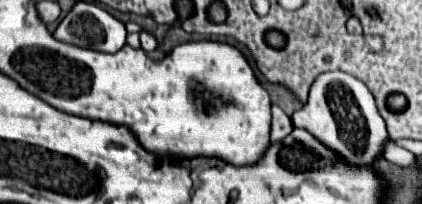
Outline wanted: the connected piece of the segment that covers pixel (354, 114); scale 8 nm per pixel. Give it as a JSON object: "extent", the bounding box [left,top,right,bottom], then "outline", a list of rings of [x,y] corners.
{"extent":[291,71,389,163],"outline":[[[331,71],[331,73],[319,75],[315,79],[315,83],[311,85],[307,103],[303,105],[303,109],[295,111],[291,119],[293,119],[295,127],[303,127],[303,129],[311,131],[323,145],[337,151],[343,159],[349,159],[349,163],[373,163],[377,159],[377,155],[383,153],[383,143],[389,139],[387,129],[385,129],[385,121],[379,115],[375,99],[373,99],[371,91],[367,89],[367,85],[343,71]]]}

